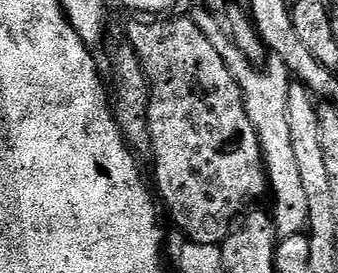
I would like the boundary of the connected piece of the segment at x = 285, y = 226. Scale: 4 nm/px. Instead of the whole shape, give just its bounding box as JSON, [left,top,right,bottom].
[197,18,308,240]

